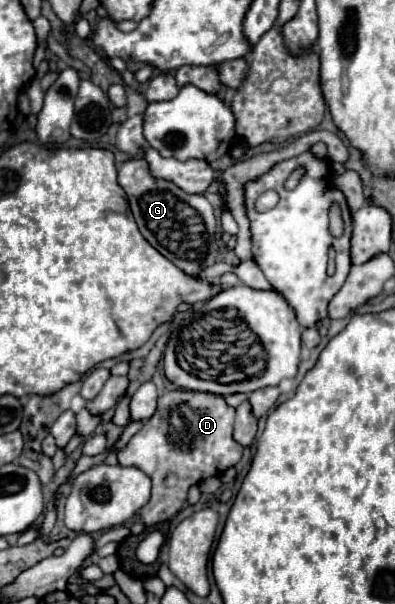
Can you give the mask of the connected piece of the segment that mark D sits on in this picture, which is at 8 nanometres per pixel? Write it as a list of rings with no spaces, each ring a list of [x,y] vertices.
[[[167,391],[159,397],[157,411],[145,421],[145,427],[119,451],[119,463],[137,467],[153,481],[149,503],[141,509],[137,533],[161,521],[169,521],[185,503],[191,485],[209,477],[219,477],[233,467],[243,447],[233,439],[235,409],[225,403],[223,395],[201,391]]]

